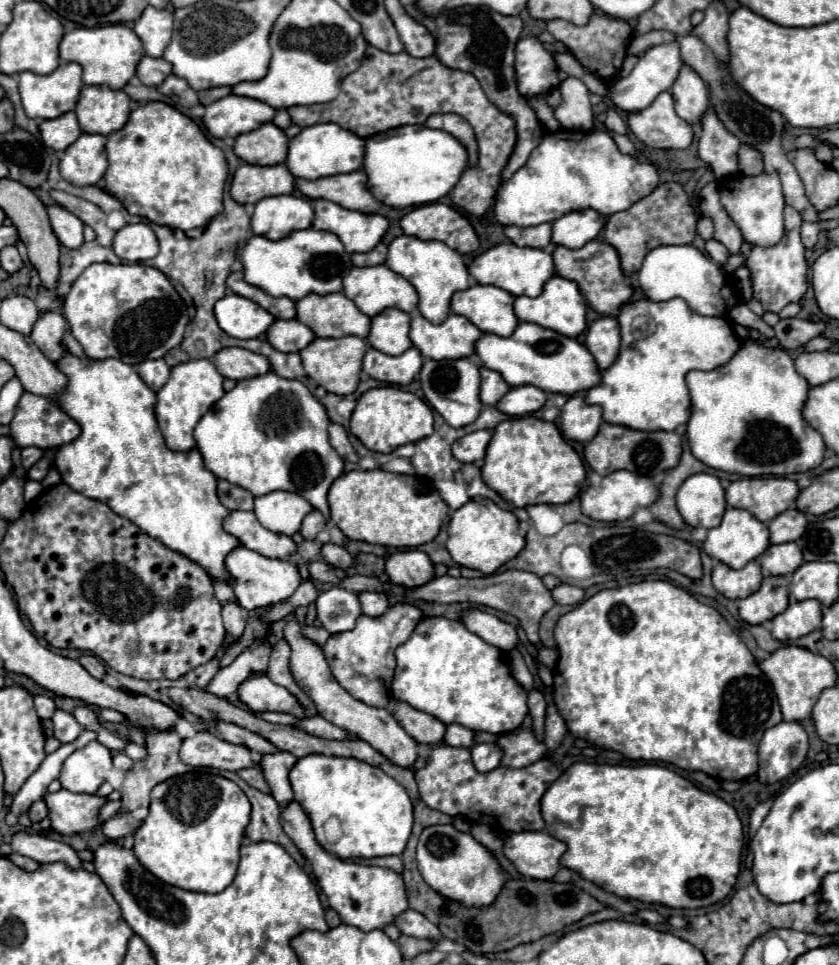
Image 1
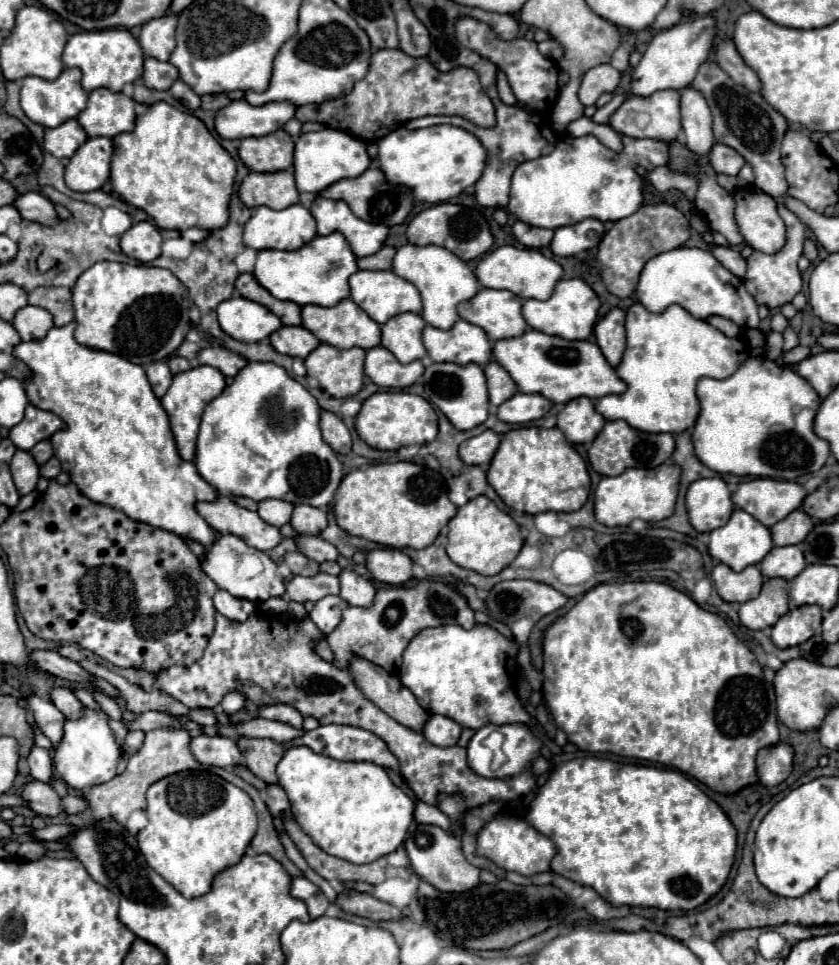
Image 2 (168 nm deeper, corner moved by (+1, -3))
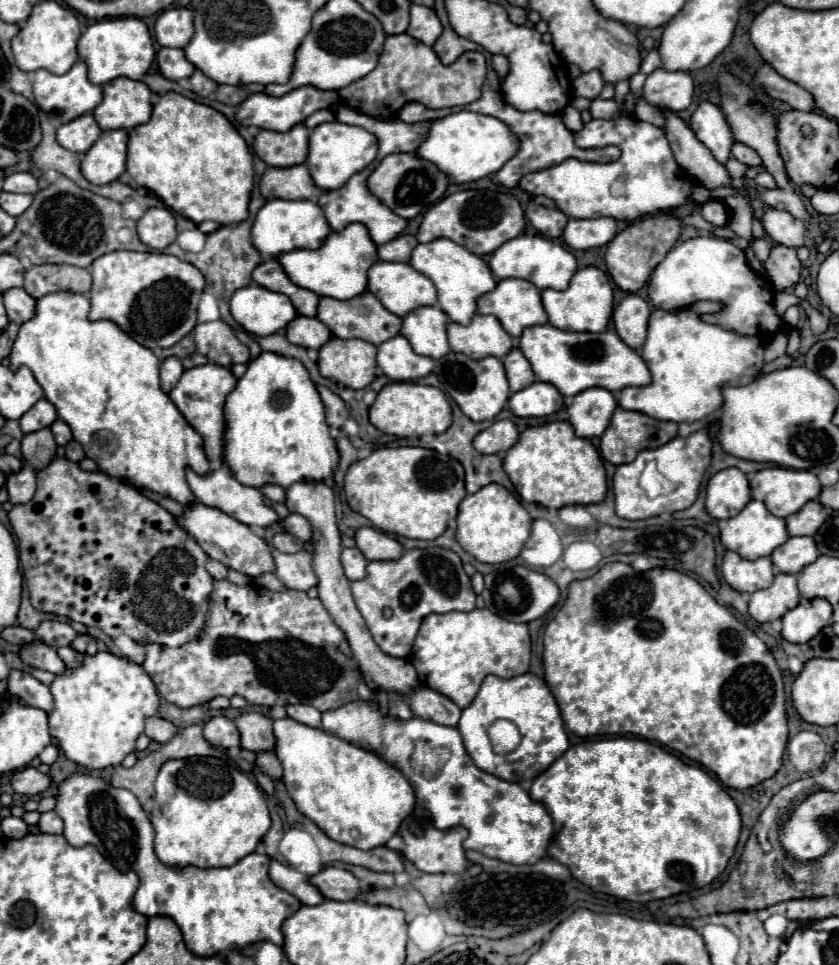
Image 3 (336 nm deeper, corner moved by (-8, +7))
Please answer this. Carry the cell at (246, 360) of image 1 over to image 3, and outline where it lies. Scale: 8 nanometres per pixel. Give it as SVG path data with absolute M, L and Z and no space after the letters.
M225 321L199 323L193 333L197 351L217 365L231 367L235 363L247 363L251 359L249 349L233 335L231 327Z

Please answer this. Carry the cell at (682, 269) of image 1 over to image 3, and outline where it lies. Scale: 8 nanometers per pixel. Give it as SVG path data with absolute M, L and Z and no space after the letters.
M695 237L673 247L651 273L649 299L665 311L677 311L677 307L689 307L701 299L723 301L727 311L731 311L727 317L735 317L735 333L767 339L781 331L781 319L773 311L773 291L769 283L747 265L743 249L735 247L729 239Z

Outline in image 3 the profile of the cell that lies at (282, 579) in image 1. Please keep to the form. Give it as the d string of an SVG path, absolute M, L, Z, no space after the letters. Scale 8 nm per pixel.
M195 503L185 509L185 515L177 519L177 523L187 529L187 533L201 545L201 549L215 561L223 563L229 569L235 569L247 577L259 577L263 573L275 571L275 559L271 557L271 547L247 525L227 517L227 513L219 509L205 507L203 503Z

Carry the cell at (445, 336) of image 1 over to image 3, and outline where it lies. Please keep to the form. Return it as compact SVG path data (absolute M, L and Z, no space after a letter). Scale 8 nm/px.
M475 315L469 325L447 323L447 337L453 351L467 357L483 359L487 355L505 357L513 349L513 339L507 335L493 315Z

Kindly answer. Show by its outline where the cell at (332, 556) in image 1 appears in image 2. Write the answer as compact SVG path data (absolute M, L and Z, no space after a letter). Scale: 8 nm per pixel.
M296 535L296 547L300 553L304 553L308 559L322 563L322 561L336 561L338 549L324 541L322 537L312 537L312 535Z

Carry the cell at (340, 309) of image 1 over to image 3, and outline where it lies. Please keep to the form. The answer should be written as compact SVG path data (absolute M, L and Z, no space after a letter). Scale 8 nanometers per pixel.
M369 291L357 295L349 301L321 297L319 307L317 307L317 319L323 321L329 327L329 331L339 339L363 339L363 341L369 341L373 345L381 345L383 341L395 337L401 329L401 319L397 315L393 315L391 311L387 311L379 303L379 299Z

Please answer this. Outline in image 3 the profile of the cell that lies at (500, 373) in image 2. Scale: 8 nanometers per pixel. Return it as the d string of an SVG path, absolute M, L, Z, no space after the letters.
M511 349L503 357L503 367L507 369L507 381L511 385L511 393L517 393L519 389L525 389L527 385L531 385L535 381L531 365L519 349Z

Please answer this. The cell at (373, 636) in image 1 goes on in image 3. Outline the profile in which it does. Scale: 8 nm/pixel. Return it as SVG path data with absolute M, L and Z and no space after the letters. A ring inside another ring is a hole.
M439 547L405 551L399 561L371 561L367 565L367 577L351 583L351 591L375 643L391 657L405 657L411 653L421 619L429 613L475 609L475 591L471 579L463 571L461 559L453 551ZM427 573L431 573L431 581ZM385 609L391 609L391 617L383 615Z

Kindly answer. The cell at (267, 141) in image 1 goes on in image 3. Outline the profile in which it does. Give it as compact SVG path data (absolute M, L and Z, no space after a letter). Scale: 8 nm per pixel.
M301 123L289 129L287 133L261 129L253 141L253 151L269 167L291 167L305 163L307 139L309 139L309 129Z

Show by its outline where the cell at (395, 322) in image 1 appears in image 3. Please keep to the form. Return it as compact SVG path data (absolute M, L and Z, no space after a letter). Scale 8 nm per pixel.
M419 307L403 317L401 335L407 337L407 341L411 341L411 347L415 349L415 353L423 353L425 357L439 359L449 353L449 343L447 343L447 333L445 333L447 321L449 317L439 307Z

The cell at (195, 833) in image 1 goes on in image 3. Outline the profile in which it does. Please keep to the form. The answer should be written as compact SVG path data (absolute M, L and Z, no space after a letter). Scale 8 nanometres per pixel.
M193 757L171 759L161 767L155 781L151 823L155 829L155 853L165 865L209 869L229 867L253 853L271 827L271 817L263 791L249 777L223 759Z

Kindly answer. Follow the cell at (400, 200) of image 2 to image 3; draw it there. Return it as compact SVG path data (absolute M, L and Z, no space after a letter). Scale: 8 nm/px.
M413 153L387 155L367 179L369 193L375 195L383 205L387 205L395 215L399 215L403 219L413 219L421 211L425 211L433 203L437 203L443 197L447 185L449 185L447 175L443 175L429 161L417 159Z

